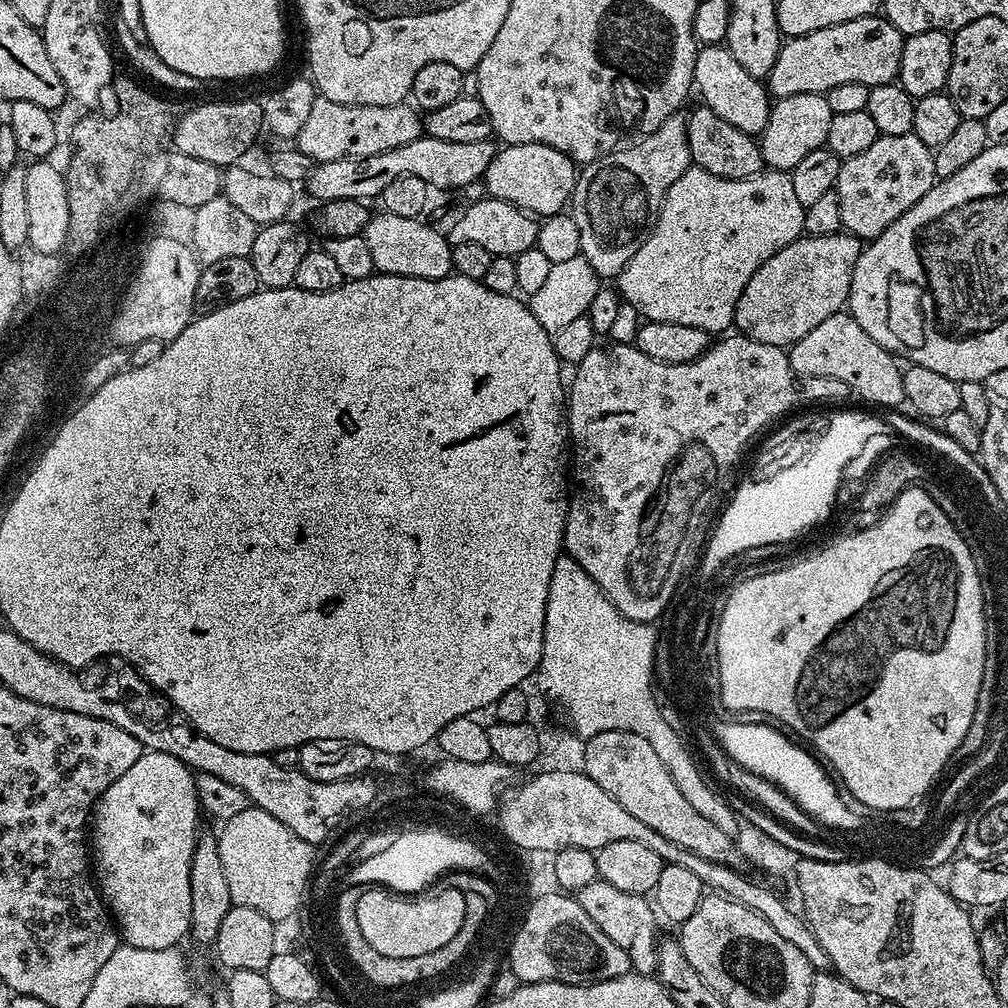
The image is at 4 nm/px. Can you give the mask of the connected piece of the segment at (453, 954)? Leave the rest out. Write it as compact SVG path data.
M464 893L466 898L466 918L462 918L462 926L458 926L458 934L446 942L446 946L438 946L438 950L430 950L430 954L418 954L418 958L390 958L390 954L378 954L366 938L362 938L362 930L358 927L358 914L352 916L352 904L340 904L340 928L344 928L344 940L348 941L349 952L352 957L364 969L364 972L376 980L377 984L403 984L409 980L416 980L422 976L432 976L433 973L440 972L447 968L448 964L456 960L456 957L465 949L469 949L472 933L476 932L477 924L480 924L481 917L484 916L484 900L479 894Z

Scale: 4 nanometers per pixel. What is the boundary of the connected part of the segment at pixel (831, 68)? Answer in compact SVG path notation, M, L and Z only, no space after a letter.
M883 15L854 18L814 34L802 34L785 39L774 62L774 70L766 77L766 87L773 97L790 94L827 94L842 82L890 84L899 77L904 35Z

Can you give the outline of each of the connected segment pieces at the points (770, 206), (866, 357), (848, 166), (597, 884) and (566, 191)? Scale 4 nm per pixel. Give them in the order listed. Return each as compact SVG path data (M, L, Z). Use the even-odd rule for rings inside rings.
M688 167L682 178L666 190L666 198L646 242L638 246L638 254L620 272L618 291L623 303L644 316L640 318L645 321L678 322L678 326L694 326L709 334L727 333L736 318L738 298L742 298L742 290L746 290L746 282L754 278L758 266L766 258L774 258L782 246L790 246L790 242L805 235L804 210L787 171L765 170L748 180L735 180Z
M847 311L835 312L826 322L814 326L806 338L798 338L787 349L788 361L797 376L821 376L838 378L846 382L853 397L861 396L868 404L881 404L884 410L892 410L905 403L904 373L897 357L886 351Z
M912 132L906 134L894 134L893 136L880 136L872 143L862 154L854 154L854 158L843 161L838 170L837 180L834 191L838 198L838 210L842 210L842 229L849 232L851 236L856 236L862 242L871 242L877 240L922 194L926 194L936 185L938 177L934 170L934 152L933 149L922 142Z
M598 878L590 882L590 886L582 886L575 893L574 899L580 903L582 910L586 910L586 914L590 914L594 926L598 926L598 930L602 930L610 942L615 942L617 946L622 946L622 950L626 950L633 973L641 976L652 976L655 973L658 916L647 895L626 894L626 890L617 890L615 886L610 886L610 882Z
M544 143L509 144L501 147L482 181L491 199L508 201L540 218L561 213L576 188L578 168L574 160Z

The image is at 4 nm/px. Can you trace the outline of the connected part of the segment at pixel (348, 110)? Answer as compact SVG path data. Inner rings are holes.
M317 95L309 117L296 137L296 147L315 163L372 157L408 145L423 135L423 117L409 103L390 106L366 106L330 101Z

